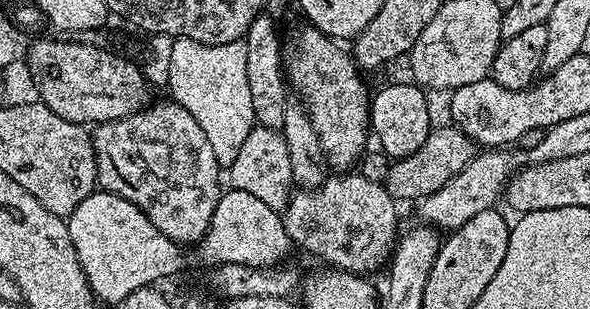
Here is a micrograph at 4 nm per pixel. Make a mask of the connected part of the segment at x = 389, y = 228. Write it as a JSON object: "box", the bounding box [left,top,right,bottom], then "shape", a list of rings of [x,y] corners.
{"box":[282,171,398,275],"shape":[[[344,171],[332,176],[317,189],[292,193],[282,212],[288,238],[297,250],[313,253],[325,266],[343,269],[346,273],[372,275],[368,273],[391,258],[398,242],[398,202],[383,185],[370,183],[359,172]]]}

